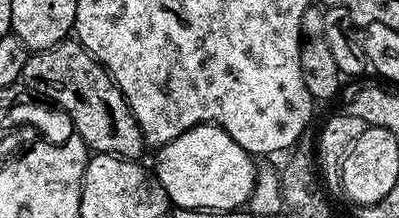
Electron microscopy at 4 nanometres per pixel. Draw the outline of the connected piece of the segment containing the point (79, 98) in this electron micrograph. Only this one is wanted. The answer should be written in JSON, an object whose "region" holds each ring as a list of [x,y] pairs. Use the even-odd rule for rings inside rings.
{"region":[[[65,38],[54,46],[33,51],[22,80],[37,97],[51,102],[65,117],[72,119],[70,124],[75,135],[88,143],[93,153],[136,160],[146,151],[144,136],[120,87],[112,81],[108,69],[75,39]]]}

